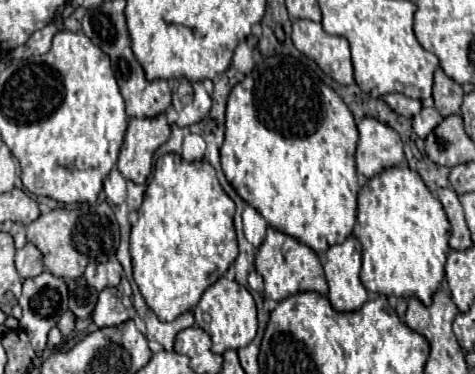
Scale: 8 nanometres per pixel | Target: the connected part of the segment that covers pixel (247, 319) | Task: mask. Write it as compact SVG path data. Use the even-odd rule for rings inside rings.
M220 277L204 291L200 303L194 309L194 319L196 325L212 337L212 351L218 355L228 349L236 351L240 347L246 347L256 335L256 305L250 291L226 277Z

